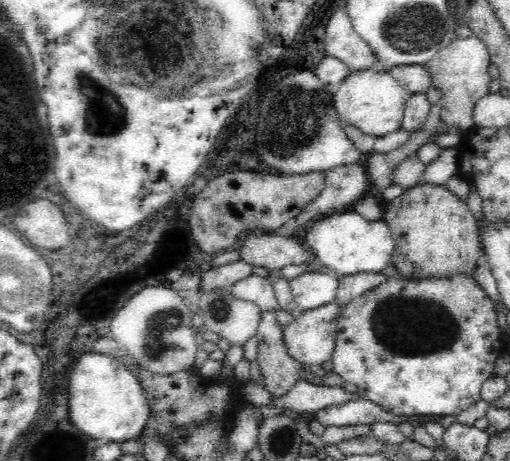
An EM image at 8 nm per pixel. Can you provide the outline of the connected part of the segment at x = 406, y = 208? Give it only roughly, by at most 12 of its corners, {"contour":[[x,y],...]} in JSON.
{"contour":[[425,183],[389,200],[399,274],[472,273],[467,201]]}

